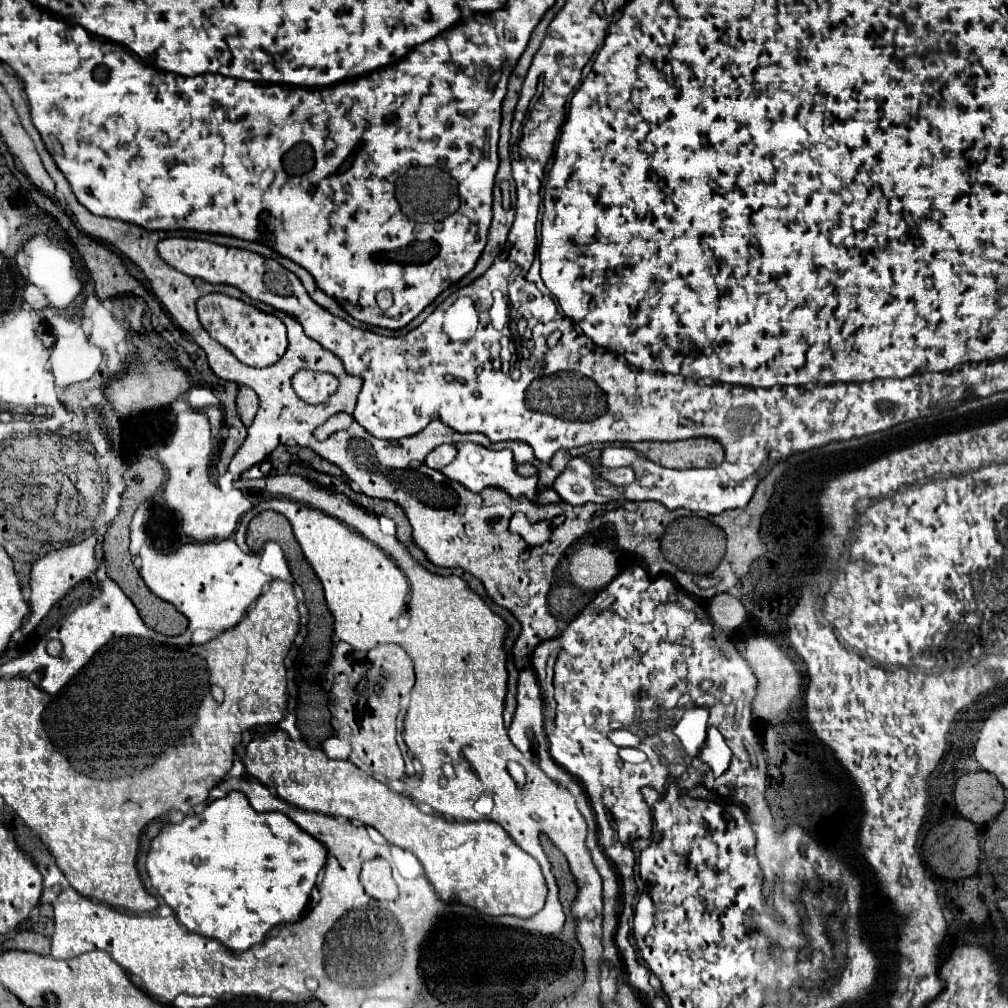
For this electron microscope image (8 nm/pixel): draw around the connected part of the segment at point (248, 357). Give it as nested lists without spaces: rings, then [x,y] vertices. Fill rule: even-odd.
[[[223,293],[203,295],[197,303],[197,315],[201,325],[207,329],[207,333],[249,367],[269,367],[275,361],[279,361],[279,357],[287,349],[287,333],[283,321],[235,297]]]

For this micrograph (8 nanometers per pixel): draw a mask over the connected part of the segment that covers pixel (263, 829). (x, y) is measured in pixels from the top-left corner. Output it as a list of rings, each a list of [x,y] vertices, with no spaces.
[[[231,791],[225,797],[215,799],[213,803],[209,803],[203,813],[185,817],[181,823],[173,823],[173,825],[163,827],[161,833],[151,843],[151,851],[147,855],[147,873],[151,877],[153,887],[165,899],[165,903],[171,905],[171,909],[177,913],[177,919],[189,931],[199,933],[199,935],[205,935],[205,937],[211,937],[211,939],[217,939],[225,947],[229,947],[233,951],[245,951],[245,949],[249,949],[255,943],[263,943],[265,941],[265,935],[275,925],[281,925],[281,923],[297,923],[303,917],[303,913],[305,913],[305,909],[309,905],[309,899],[311,899],[311,891],[313,891],[315,881],[317,881],[317,873],[325,867],[325,863],[327,863],[327,847],[323,843],[315,841],[315,837],[311,837],[303,829],[299,829],[287,815],[283,815],[283,813],[257,813],[249,805],[247,797],[241,791]]]

